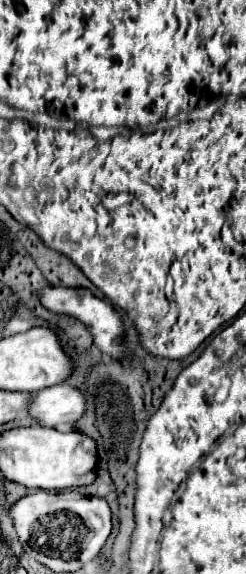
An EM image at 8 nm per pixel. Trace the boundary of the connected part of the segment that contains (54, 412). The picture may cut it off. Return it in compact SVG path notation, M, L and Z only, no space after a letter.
M60 383L60 385L38 391L36 397L32 399L32 405L28 411L30 417L38 419L40 425L46 425L46 427L60 427L66 423L74 425L78 419L84 417L84 413L86 413L86 395L78 387L72 387L68 383Z

